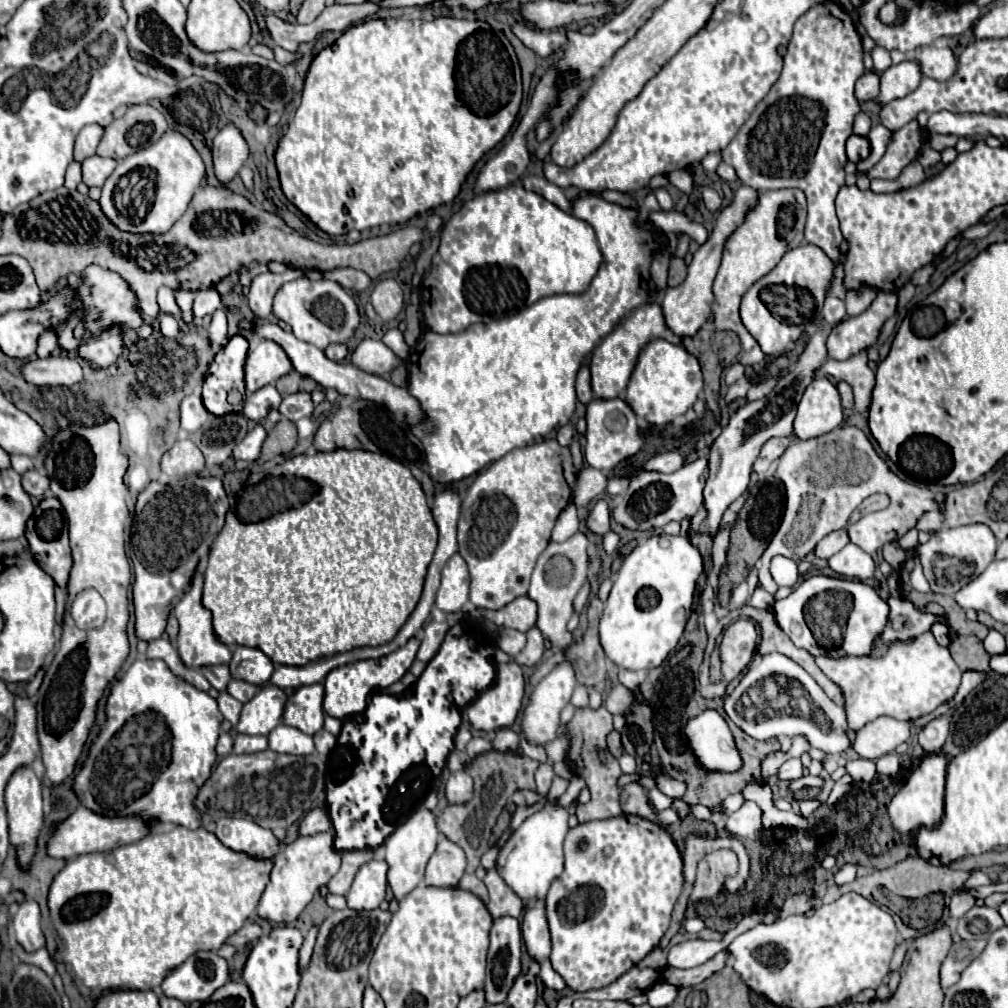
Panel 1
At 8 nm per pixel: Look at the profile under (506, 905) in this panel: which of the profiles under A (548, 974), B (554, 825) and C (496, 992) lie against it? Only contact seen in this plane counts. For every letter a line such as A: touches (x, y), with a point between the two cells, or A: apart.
A: apart
B: touches (509, 886)
C: touches (507, 915)

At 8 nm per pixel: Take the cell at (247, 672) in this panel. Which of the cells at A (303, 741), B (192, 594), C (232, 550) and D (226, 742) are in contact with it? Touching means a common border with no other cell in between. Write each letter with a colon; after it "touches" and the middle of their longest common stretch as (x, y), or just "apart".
A: apart
B: touches (231, 657)
C: touches (259, 650)
D: apart

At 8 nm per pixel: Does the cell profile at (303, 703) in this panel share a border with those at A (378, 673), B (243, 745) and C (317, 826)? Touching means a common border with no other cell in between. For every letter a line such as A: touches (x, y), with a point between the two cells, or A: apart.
A: touches (323, 698)
B: apart
C: apart

